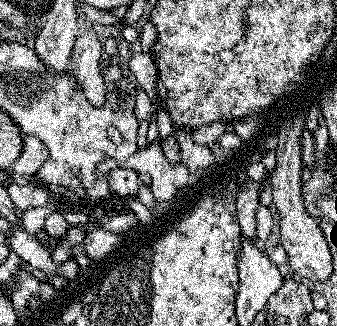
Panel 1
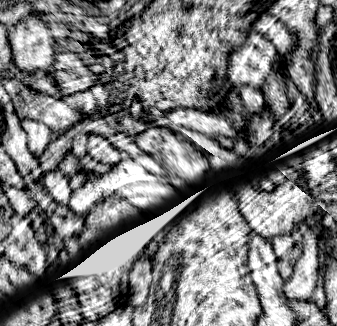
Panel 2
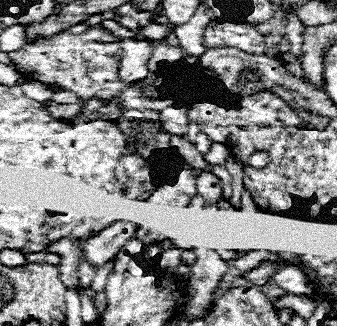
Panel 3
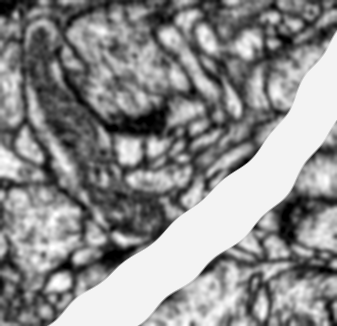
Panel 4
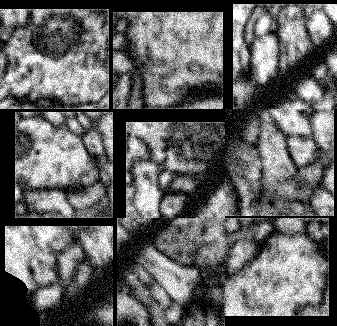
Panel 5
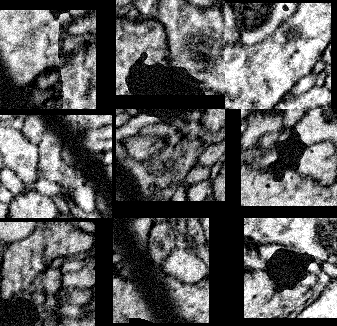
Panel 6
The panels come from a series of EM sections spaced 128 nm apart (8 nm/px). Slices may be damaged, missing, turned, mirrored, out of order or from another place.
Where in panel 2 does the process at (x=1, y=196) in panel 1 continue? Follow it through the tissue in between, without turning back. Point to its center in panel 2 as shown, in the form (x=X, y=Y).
(x=0, y=205)

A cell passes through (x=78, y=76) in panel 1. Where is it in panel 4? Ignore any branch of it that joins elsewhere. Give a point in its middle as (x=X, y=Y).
(x=9, y=91)

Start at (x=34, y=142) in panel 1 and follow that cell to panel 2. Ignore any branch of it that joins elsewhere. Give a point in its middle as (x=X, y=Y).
(x=39, y=136)

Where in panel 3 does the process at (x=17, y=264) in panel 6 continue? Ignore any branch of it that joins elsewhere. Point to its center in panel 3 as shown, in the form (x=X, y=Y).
(x=78, y=61)

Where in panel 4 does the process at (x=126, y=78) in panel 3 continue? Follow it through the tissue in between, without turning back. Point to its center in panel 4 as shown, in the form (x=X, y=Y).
(x=4, y=164)

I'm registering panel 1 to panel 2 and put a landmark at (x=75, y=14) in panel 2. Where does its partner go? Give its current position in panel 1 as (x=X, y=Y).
(x=100, y=39)

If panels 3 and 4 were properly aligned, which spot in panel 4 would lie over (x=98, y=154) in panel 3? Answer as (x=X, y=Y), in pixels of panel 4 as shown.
(x=212, y=281)

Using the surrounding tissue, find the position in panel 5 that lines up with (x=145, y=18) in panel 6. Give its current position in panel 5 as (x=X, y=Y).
(x=195, y=260)

